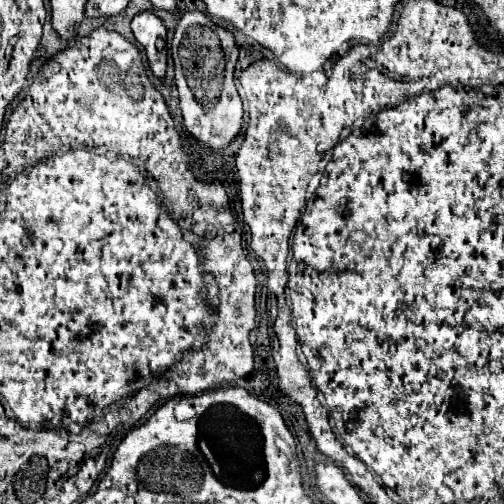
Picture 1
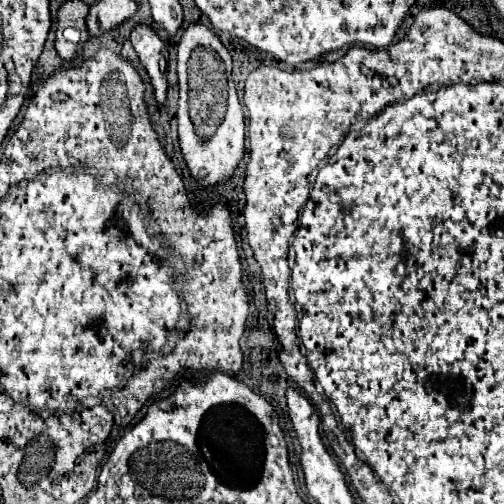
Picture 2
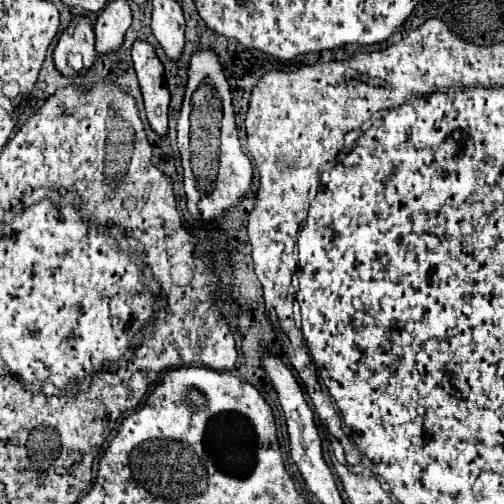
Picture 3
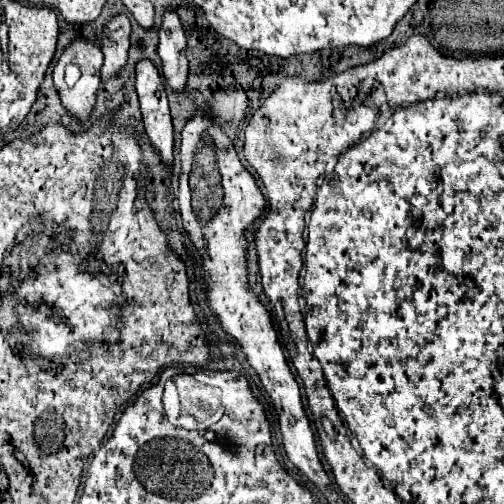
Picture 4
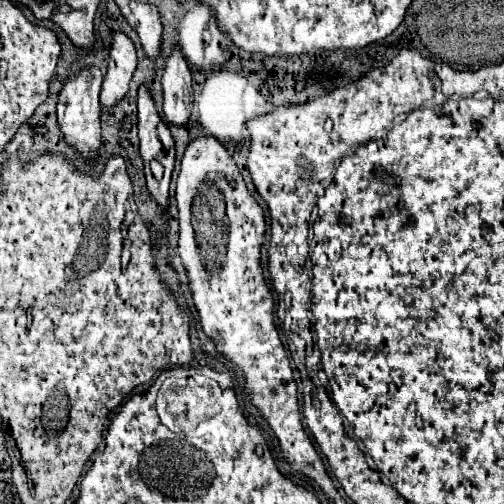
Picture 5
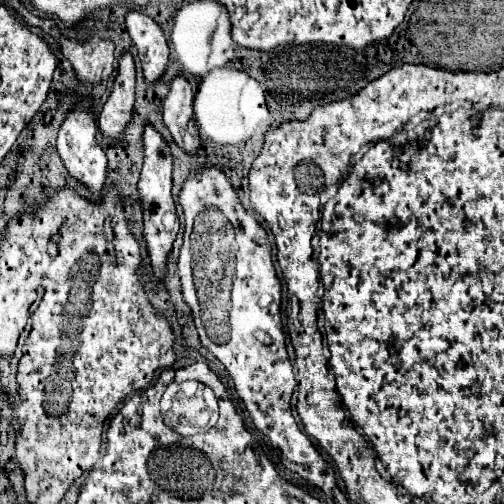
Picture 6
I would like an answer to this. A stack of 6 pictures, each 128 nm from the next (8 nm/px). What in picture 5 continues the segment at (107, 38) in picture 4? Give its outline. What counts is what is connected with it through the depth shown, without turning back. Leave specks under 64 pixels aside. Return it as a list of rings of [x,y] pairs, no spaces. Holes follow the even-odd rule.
[[[116,32],[112,46],[110,46],[108,72],[104,76],[104,84],[102,84],[102,92],[100,92],[100,104],[104,108],[116,106],[126,96],[134,70],[136,70],[134,44],[126,34]]]

